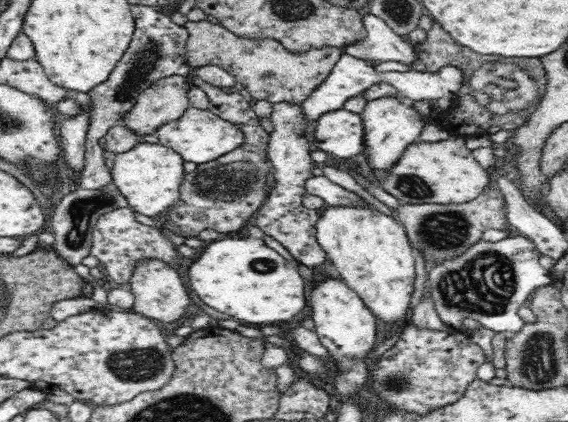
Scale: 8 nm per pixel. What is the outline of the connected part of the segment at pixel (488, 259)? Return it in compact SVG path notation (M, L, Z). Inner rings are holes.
M513 233L497 242L479 240L461 256L443 260L428 267L426 288L435 303L435 310L449 329L466 333L465 318L481 323L495 333L515 334L524 326L518 311L527 305L536 289L552 284L550 271L541 267L541 253L525 235Z

